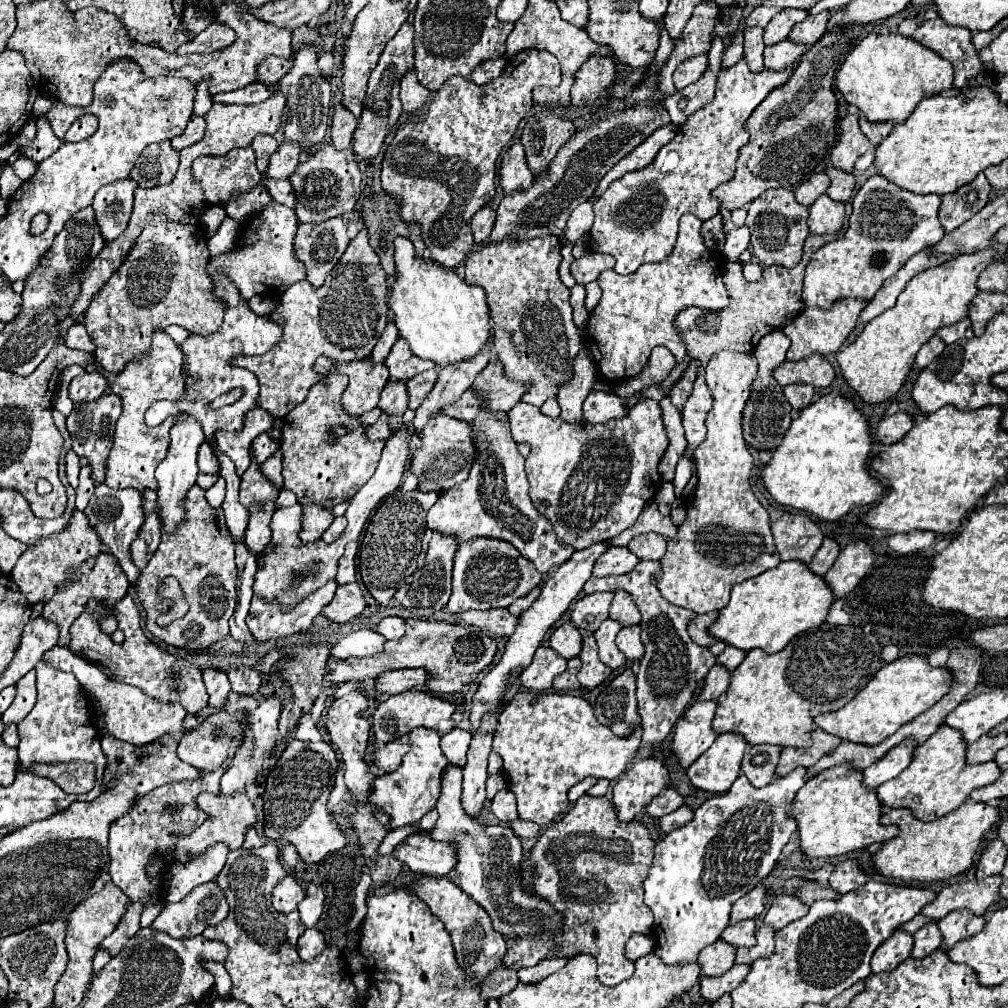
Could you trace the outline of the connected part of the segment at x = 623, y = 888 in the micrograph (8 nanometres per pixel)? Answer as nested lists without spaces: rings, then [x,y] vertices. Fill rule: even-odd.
[[[582,795],[574,807],[554,821],[536,841],[530,853],[530,867],[536,869],[536,887],[534,895],[540,895],[544,901],[552,903],[556,911],[564,913],[562,934],[542,935],[542,937],[518,937],[514,945],[508,947],[504,955],[504,967],[508,969],[524,969],[534,967],[546,958],[570,959],[579,954],[596,957],[600,969],[600,983],[618,985],[626,981],[634,973],[634,963],[624,957],[624,945],[632,933],[649,933],[652,931],[653,914],[644,903],[642,883],[652,867],[654,859],[654,841],[644,827],[642,821],[634,819],[630,823],[622,823],[616,815],[616,809],[606,797],[588,797]]]

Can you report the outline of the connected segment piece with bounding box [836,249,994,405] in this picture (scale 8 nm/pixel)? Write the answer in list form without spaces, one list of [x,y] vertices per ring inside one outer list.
[[[984,249],[972,255],[960,255],[940,267],[930,267],[912,277],[900,293],[896,305],[876,319],[868,321],[854,343],[836,353],[836,363],[848,387],[868,405],[882,403],[898,393],[910,373],[918,349],[940,329],[968,317],[968,305],[978,293],[976,277],[994,261],[994,253]]]

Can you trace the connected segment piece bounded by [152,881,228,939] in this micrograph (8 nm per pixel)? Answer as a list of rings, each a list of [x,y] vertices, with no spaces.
[[[208,881],[208,883],[202,883],[202,885],[194,887],[186,895],[186,899],[178,901],[178,903],[166,903],[164,911],[156,917],[152,927],[156,931],[166,931],[174,939],[184,939],[184,937],[200,935],[206,927],[212,927],[212,925],[220,923],[222,919],[226,919],[226,915],[228,915],[228,903],[226,903],[226,897],[224,897],[222,889],[218,887],[216,881]]]

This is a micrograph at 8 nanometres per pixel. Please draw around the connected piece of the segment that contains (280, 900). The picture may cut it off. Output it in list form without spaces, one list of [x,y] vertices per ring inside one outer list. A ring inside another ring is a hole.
[[[284,877],[272,891],[272,907],[278,913],[290,913],[304,899],[304,889],[296,883],[294,877]]]

